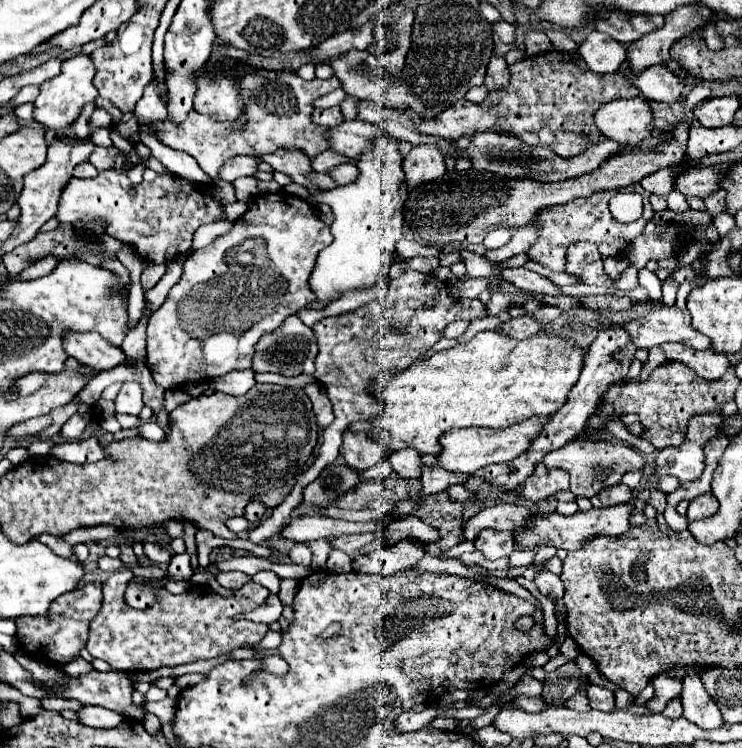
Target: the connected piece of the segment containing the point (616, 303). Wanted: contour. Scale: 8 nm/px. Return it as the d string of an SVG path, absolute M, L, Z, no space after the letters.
M588 295L580 297L580 301L590 309L612 309L612 311L630 309L634 305L634 301L630 301L628 297L618 297L618 295Z

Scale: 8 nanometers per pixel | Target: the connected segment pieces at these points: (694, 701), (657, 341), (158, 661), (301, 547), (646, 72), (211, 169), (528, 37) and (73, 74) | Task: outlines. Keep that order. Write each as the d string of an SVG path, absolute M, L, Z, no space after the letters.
M690 675L684 679L682 687L682 707L684 717L692 723L696 723L702 729L716 729L724 723L714 699L710 699L702 679L698 675Z
M654 307L646 317L628 321L624 327L640 349L652 349L668 341L684 343L694 349L712 347L712 341L692 327L690 313L678 307Z
M118 571L104 581L102 613L90 627L90 639L86 649L92 657L104 659L118 671L152 671L160 667L176 667L202 659L228 655L240 647L256 647L268 633L268 625L246 619L246 613L260 607L270 591L256 583L242 585L232 599L224 599L210 587L194 587L188 593L172 595L160 591L154 607L136 611L124 603L124 591L132 579L130 571Z
M296 543L288 557L292 559L292 563L300 563L300 565L310 565L310 559L312 559L312 553L310 553L310 547L306 543Z
M626 59L618 67L616 73L620 77L624 77L626 81L634 83L640 89L640 93L652 101L672 103L672 101L680 99L682 91L684 91L684 83L676 75L666 71L664 65L654 65L654 67L642 69L642 71L634 71L630 61Z
M258 69L254 73L238 73L236 81L242 99L242 109L236 119L218 121L192 109L182 123L172 123L170 119L166 119L158 123L148 123L148 127L154 131L160 143L192 155L198 161L200 169L214 181L220 179L220 169L224 161L236 155L260 157L264 153L286 149L302 151L308 159L314 159L318 153L330 149L330 139L326 139L326 131L330 129L312 123L310 115L318 97L340 87L338 79L304 81L290 71Z
M534 29L524 31L524 45L526 45L526 55L540 55L554 49L546 33L538 33Z
M78 53L72 59L64 61L60 75L56 75L54 79L48 79L46 83L40 85L40 95L34 101L34 105L36 105L34 119L58 133L66 131L70 127L70 123L76 121L80 109L88 101L94 101L98 95L98 91L94 87L94 75L96 75L96 65L92 61L92 57L86 53Z

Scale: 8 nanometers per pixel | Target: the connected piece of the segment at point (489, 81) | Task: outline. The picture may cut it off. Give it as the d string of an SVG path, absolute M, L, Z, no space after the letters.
M492 55L490 63L488 63L488 71L486 71L486 79L484 85L488 91L496 91L502 89L510 83L510 73L508 73L508 65L504 61L504 57Z

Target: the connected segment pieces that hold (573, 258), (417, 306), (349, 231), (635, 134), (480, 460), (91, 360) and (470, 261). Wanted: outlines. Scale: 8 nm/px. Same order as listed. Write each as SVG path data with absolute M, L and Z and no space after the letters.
M574 243L566 253L566 273L582 277L582 283L612 287L612 279L602 267L602 257L594 243Z
M406 269L402 271L400 277L390 281L384 299L376 299L370 301L368 305L358 307L356 311L318 321L314 325L314 335L320 353L316 359L314 377L326 387L328 399L334 405L336 419L322 431L322 445L318 459L304 475L298 477L298 483L292 487L290 495L272 511L272 515L266 517L258 527L248 531L248 541L259 544L268 541L272 535L280 533L284 523L292 515L294 503L298 503L298 495L302 495L302 487L314 481L326 465L336 461L344 429L354 421L374 419L374 415L378 415L382 405L378 403L378 399L370 397L370 383L374 375L387 370L395 373L397 370L401 371L402 367L414 363L418 357L422 357L424 343L436 343L442 337L442 331L448 323L456 319L482 319L482 317L488 317L488 311L480 299L456 301L448 293L448 283L442 281L440 277L432 273L428 275Z
M374 149L358 157L360 175L354 183L322 193L318 203L332 207L334 223L330 231L334 241L318 253L316 267L310 275L310 289L320 305L330 305L348 291L372 289L386 277L394 263L396 243L402 239L404 219L402 203L406 201L406 175L402 171L402 155L386 155L386 149Z
M642 97L604 103L594 113L594 123L606 139L622 147L636 147L654 131L650 105Z
M530 417L522 423L510 425L506 429L484 429L484 427L466 427L466 429L452 429L442 435L442 455L438 455L438 465L452 473L476 473L482 467L494 465L494 463L508 463L522 455L534 439L542 433L544 425L550 421L550 417Z
M64 331L64 349L68 355L76 357L80 363L88 363L100 371L110 369L118 363L122 363L124 355L120 347L114 347L108 343L100 333L88 331L88 333L76 333L76 331Z
M460 249L460 253L464 257L464 263L466 263L466 269L468 269L470 277L486 277L486 275L490 275L490 271L496 269L496 265L488 263L482 255L476 255L468 249Z

